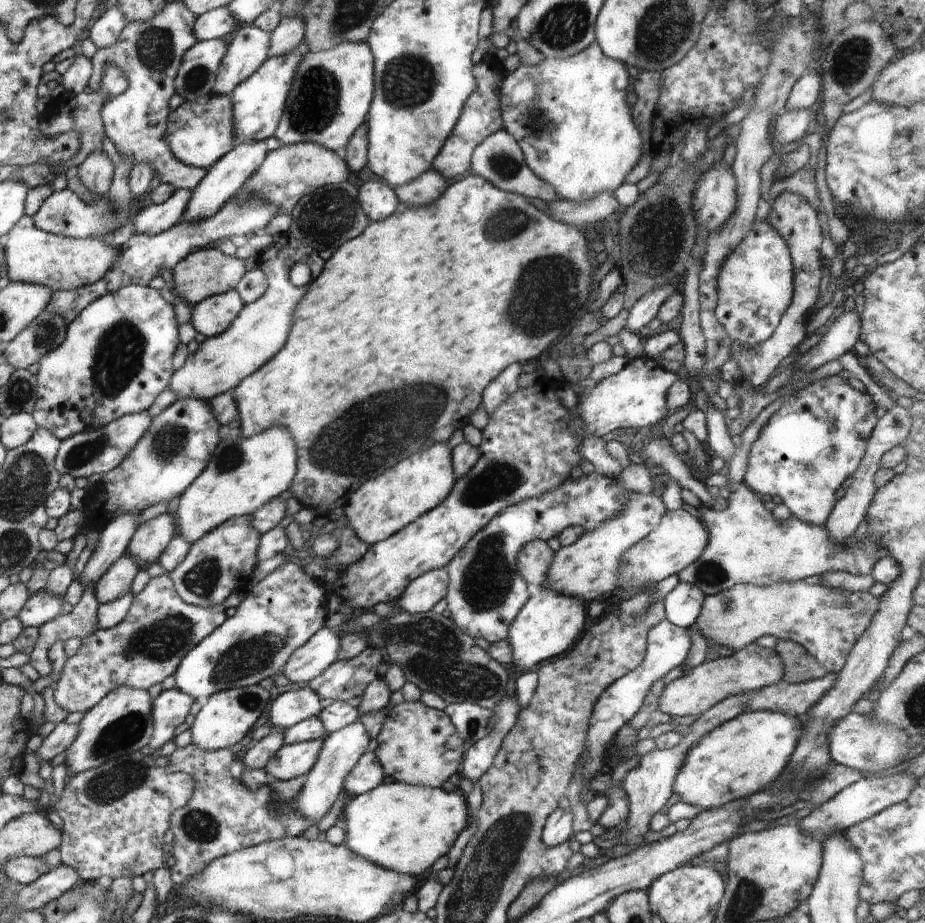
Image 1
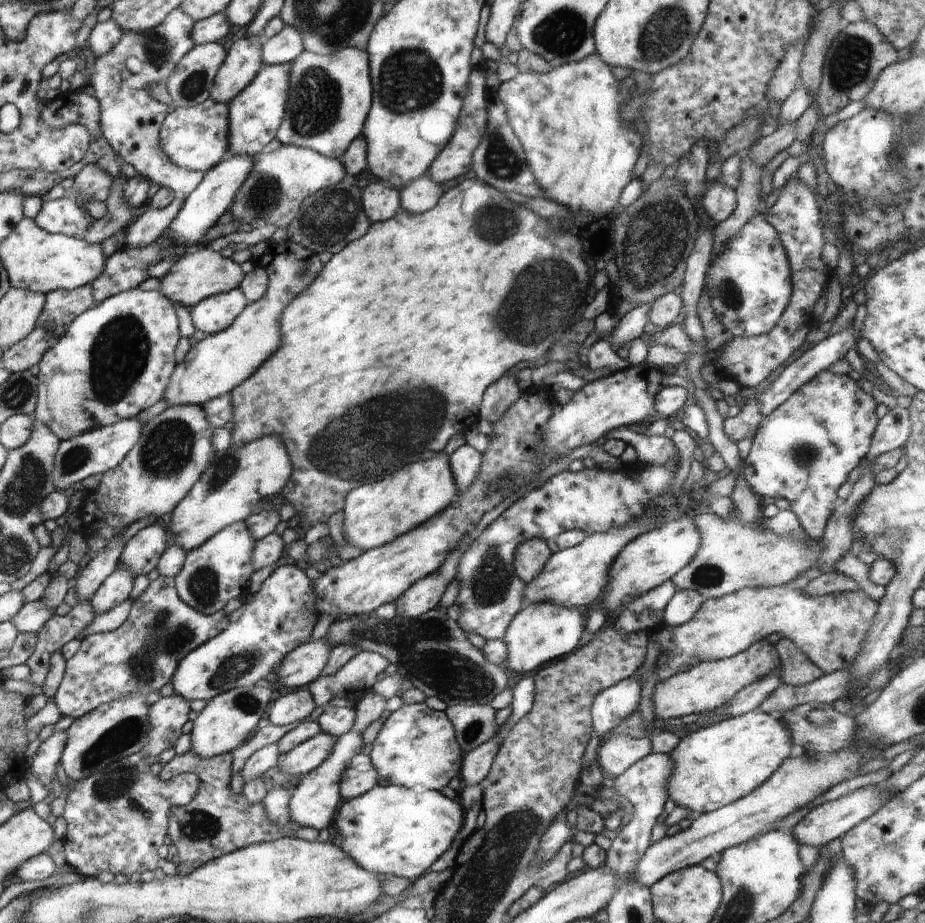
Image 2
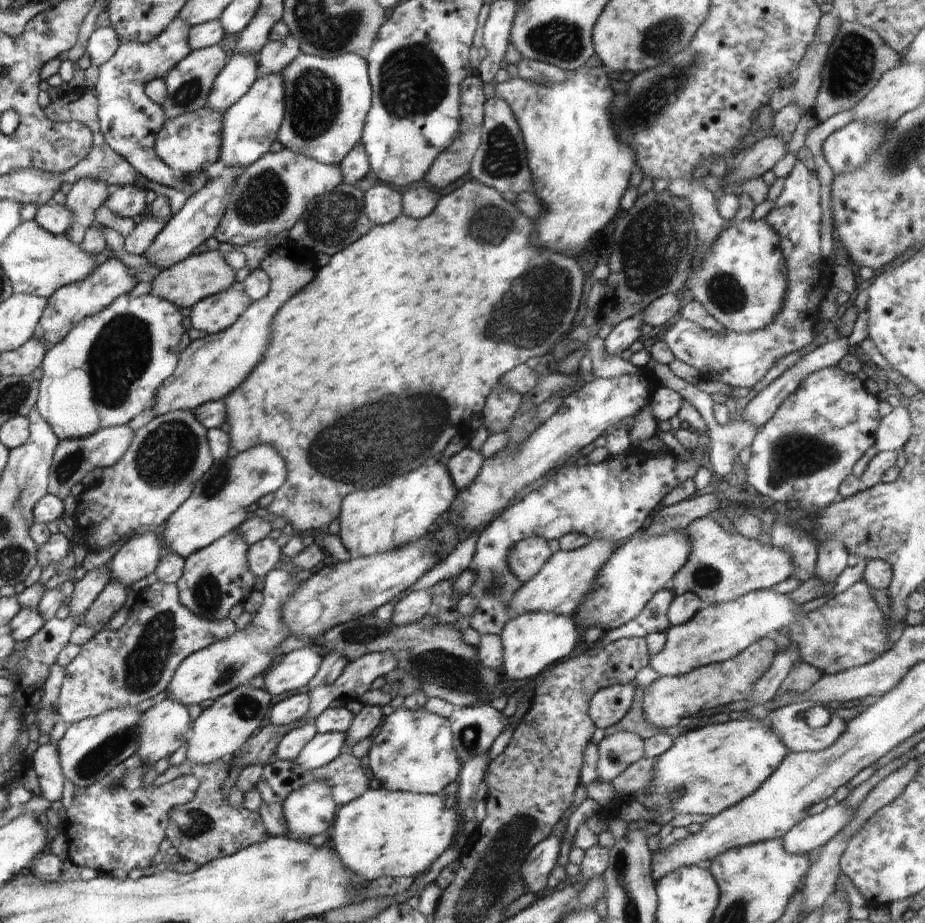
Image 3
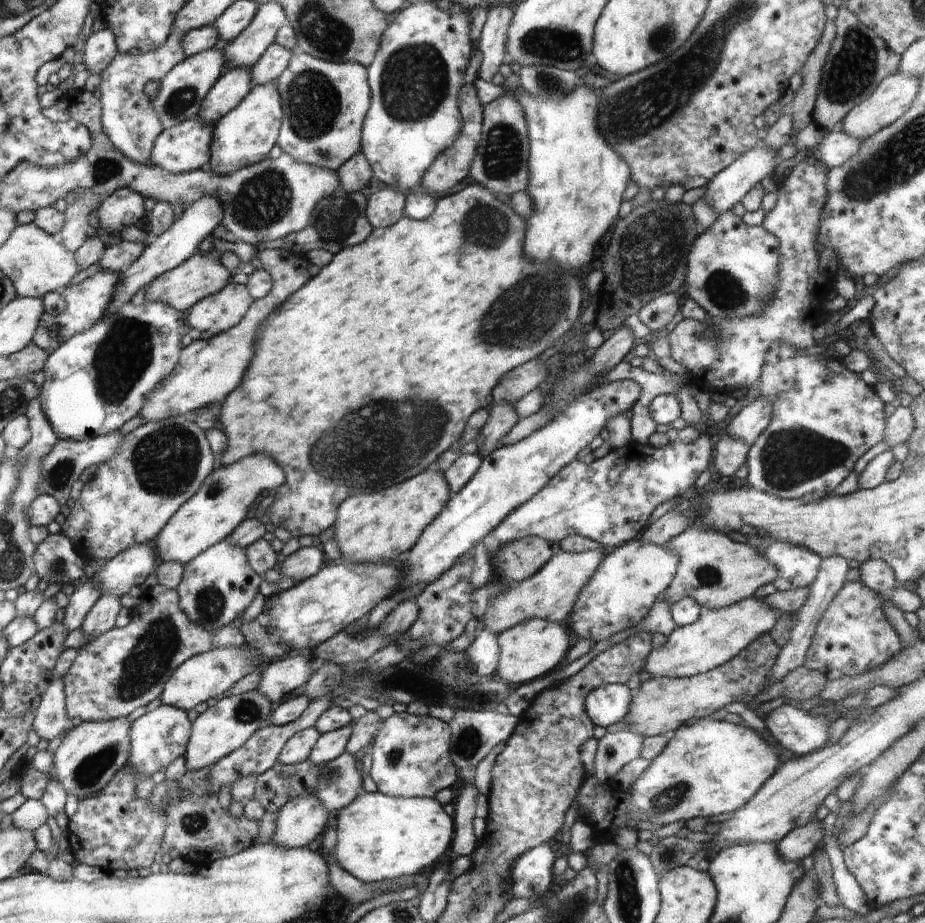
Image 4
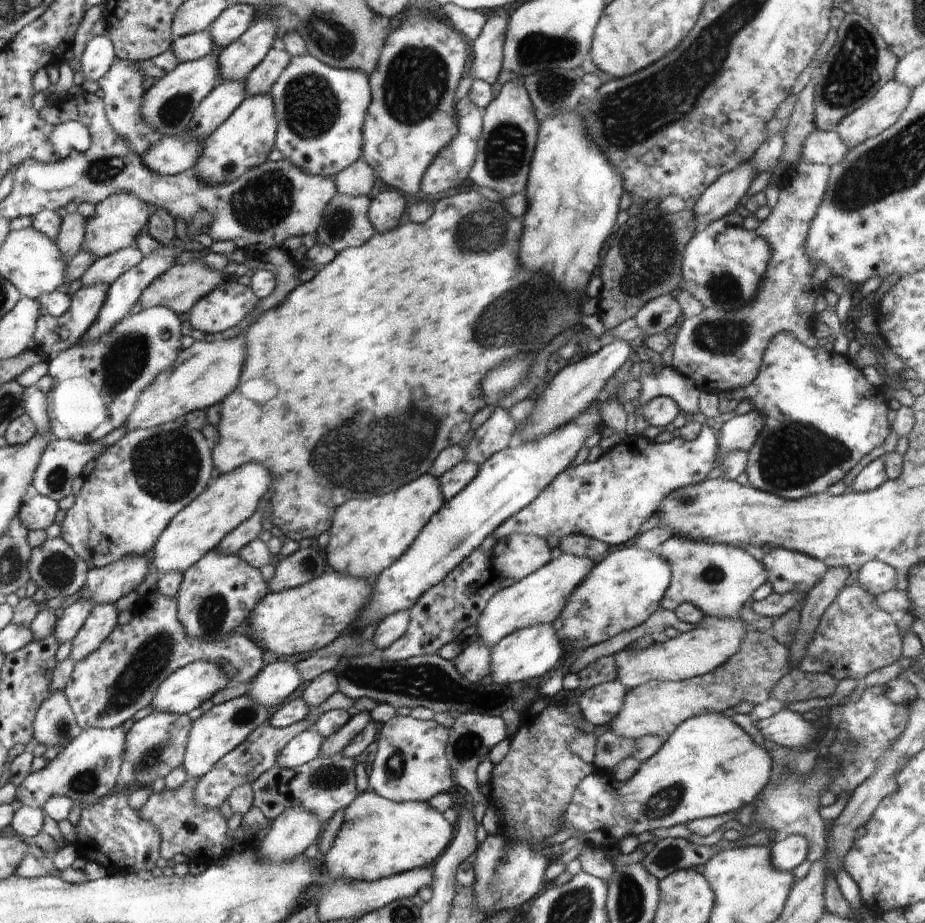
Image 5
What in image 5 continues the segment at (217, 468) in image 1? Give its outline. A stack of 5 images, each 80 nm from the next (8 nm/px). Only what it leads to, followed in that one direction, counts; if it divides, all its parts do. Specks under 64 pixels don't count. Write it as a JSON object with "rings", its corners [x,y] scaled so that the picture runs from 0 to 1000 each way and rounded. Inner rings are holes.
{"rings":[[[267,502],[252,511],[238,514],[218,536],[192,555],[175,576],[162,606],[165,618],[173,623],[182,620],[202,620],[222,601],[234,596],[259,568],[275,558],[281,541],[292,535],[293,523],[293,516],[288,511],[288,507],[278,502]]]}

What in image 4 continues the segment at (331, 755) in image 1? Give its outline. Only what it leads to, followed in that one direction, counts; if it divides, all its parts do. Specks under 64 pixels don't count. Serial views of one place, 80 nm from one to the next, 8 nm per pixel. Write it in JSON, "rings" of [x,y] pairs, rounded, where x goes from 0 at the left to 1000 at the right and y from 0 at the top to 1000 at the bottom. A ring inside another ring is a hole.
{"rings":[[[342,860],[337,862],[324,862],[322,867],[314,867],[303,875],[301,884],[301,893],[296,899],[294,911],[305,919],[329,919],[333,917],[338,910],[347,910],[349,904],[355,897],[355,888],[360,885],[357,878],[352,878],[348,873],[348,869],[344,867]]]}

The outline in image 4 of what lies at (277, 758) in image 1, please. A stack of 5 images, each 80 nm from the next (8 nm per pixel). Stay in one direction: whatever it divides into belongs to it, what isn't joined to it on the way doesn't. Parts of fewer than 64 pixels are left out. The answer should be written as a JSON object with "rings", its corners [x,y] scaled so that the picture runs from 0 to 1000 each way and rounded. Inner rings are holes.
{"rings":[[[381,783],[368,789],[368,791],[348,795],[335,813],[333,823],[337,828],[346,828],[365,821],[368,817],[373,815],[374,806],[378,801],[378,793],[381,793]]]}

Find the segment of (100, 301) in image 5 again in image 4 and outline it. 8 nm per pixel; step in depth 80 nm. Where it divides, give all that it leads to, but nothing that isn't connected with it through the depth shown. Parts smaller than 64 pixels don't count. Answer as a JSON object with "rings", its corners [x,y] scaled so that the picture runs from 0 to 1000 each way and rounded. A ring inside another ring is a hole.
{"rings":[[[106,294],[99,300],[91,302],[82,310],[70,311],[65,314],[70,323],[70,335],[63,341],[48,339],[41,358],[38,360],[37,372],[51,384],[56,384],[67,372],[71,372],[78,364],[90,361],[110,346],[120,329],[121,321],[128,314],[129,299],[122,295]]]}

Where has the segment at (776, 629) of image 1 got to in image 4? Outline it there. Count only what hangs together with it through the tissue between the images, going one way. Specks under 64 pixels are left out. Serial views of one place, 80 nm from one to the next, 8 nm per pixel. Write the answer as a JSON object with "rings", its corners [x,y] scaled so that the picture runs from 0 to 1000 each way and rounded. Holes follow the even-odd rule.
{"rings":[[[917,629],[884,672],[868,722],[905,737],[941,728],[971,709],[977,699],[954,661],[956,649],[931,629]],[[815,646],[776,661],[763,660],[752,674],[726,683],[714,702],[705,703],[703,711],[698,713],[695,727],[701,728],[703,732],[725,735],[748,733],[766,728],[791,715],[819,689],[831,686],[839,672],[843,672],[843,663],[825,648]]]}

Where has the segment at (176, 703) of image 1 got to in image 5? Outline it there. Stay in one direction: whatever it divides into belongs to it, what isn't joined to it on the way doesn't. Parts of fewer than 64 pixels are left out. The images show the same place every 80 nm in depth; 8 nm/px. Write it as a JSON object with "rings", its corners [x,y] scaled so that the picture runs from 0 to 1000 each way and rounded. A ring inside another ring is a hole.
{"rings":[[[165,770],[146,782],[136,795],[128,853],[143,858],[149,854],[163,854],[169,843],[179,843],[188,832],[197,830],[197,821],[200,821],[199,813],[202,813],[201,804],[205,804],[203,800],[203,793],[206,793],[205,787],[209,784],[202,774],[171,770]]]}

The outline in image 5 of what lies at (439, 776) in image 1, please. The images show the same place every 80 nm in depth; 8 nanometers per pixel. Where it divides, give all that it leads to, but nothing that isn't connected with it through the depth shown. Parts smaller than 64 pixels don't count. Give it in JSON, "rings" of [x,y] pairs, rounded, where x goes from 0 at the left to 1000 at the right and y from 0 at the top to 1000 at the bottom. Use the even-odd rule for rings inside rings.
{"rings":[[[427,775],[414,783],[409,794],[409,811],[401,827],[399,853],[416,866],[428,869],[462,869],[491,852],[490,834],[481,818],[485,791],[471,781],[449,779],[444,775]]]}

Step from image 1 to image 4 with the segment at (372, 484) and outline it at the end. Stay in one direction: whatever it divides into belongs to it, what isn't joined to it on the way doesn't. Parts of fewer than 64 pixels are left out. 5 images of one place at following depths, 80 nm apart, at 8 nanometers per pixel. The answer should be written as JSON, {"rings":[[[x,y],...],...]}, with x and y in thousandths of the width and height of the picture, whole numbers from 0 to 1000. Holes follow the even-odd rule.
{"rings":[[[467,505],[454,514],[443,517],[441,520],[422,529],[404,532],[402,535],[387,535],[387,537],[376,538],[365,549],[361,568],[362,580],[360,584],[363,586],[369,600],[366,609],[402,610],[405,612],[430,610],[444,596],[448,589],[452,587],[458,573],[480,553],[480,548],[484,546],[488,537],[480,511]]]}

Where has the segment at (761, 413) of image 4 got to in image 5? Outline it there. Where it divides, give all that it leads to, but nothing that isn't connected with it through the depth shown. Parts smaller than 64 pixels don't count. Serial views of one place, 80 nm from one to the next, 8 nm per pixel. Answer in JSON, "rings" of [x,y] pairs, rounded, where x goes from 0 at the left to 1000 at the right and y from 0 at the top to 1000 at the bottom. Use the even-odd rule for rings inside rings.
{"rings":[[[819,445],[790,453],[782,459],[779,473],[775,484],[775,499],[781,498],[794,489],[810,490],[822,468],[825,455]]]}

